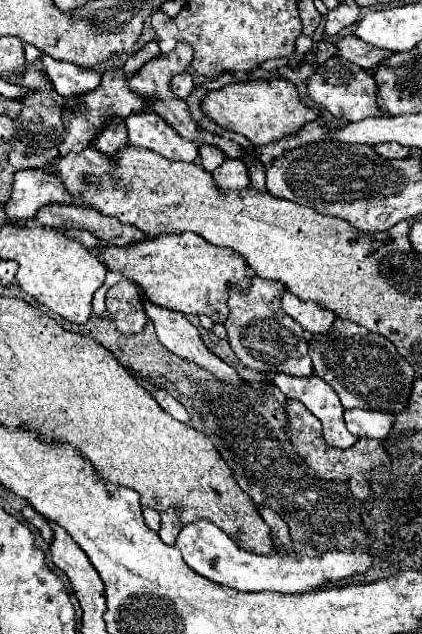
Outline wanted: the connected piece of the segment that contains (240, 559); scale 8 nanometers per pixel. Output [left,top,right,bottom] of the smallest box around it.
[175,520,375,592]

